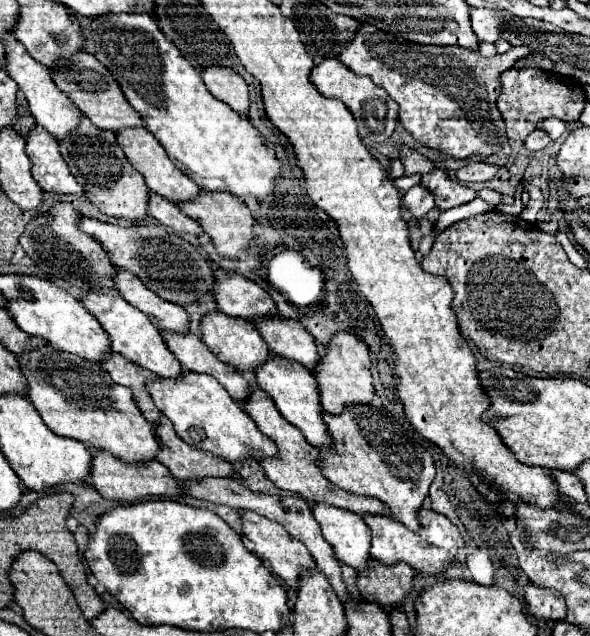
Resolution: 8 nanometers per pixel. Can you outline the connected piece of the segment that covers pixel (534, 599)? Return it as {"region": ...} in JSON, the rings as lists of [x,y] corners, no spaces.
{"region":[[[534,584],[526,586],[526,604],[528,612],[538,620],[564,620],[566,618],[566,602],[564,596],[558,592],[552,592],[550,588],[536,588]]]}

